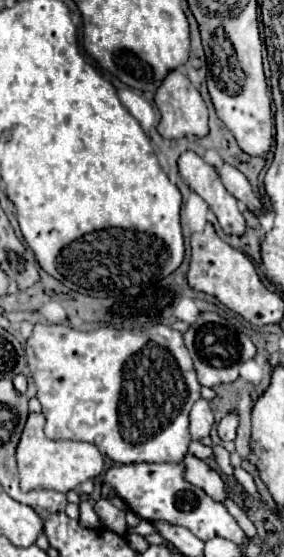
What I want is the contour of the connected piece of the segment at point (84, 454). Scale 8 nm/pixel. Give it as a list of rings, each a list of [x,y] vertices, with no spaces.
[[[30,414],[16,448],[22,492],[46,488],[66,494],[76,486],[80,486],[82,482],[100,476],[100,472],[104,470],[104,458],[96,446],[74,440],[50,440],[44,434],[44,424],[46,418],[42,414]]]

